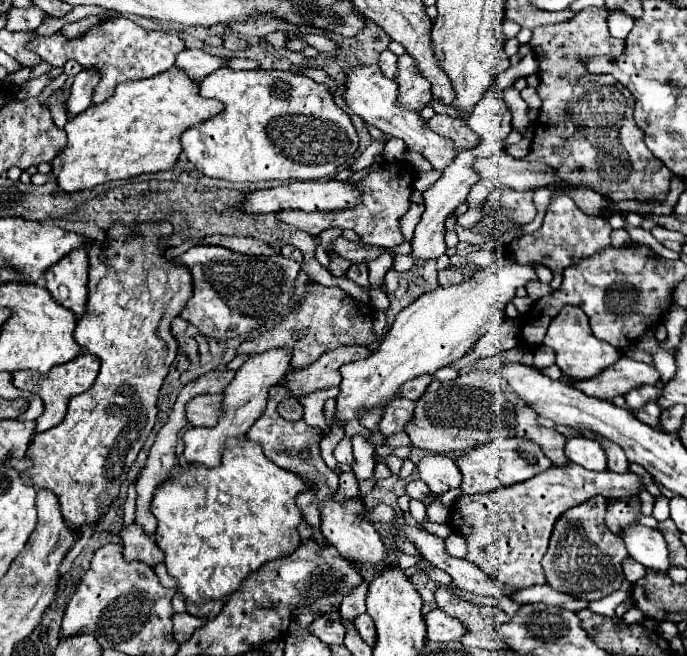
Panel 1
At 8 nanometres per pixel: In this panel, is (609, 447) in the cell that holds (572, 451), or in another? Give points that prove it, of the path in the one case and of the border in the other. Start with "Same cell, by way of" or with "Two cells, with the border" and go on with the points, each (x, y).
Two cells, with the border (580, 434), (585, 438), (600, 442), (600, 445), (602, 445), (603, 450), (606, 454), (608, 469)

